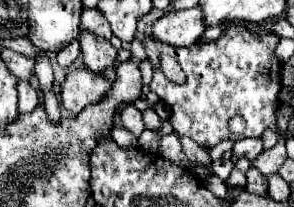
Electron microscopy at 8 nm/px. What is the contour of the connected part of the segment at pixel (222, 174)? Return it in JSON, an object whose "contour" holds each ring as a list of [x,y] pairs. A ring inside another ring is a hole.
{"contour":[[[219,159],[212,162],[212,172],[224,181],[229,177],[232,169],[235,167],[235,162],[228,159]]]}

